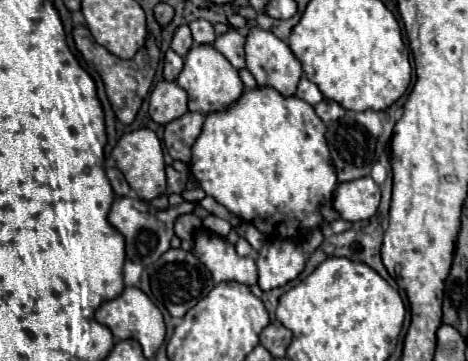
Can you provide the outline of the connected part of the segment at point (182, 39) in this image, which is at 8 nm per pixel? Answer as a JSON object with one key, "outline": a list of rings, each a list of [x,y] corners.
{"outline":[[[184,24],[184,26],[178,26],[176,32],[174,32],[174,38],[172,38],[172,44],[170,48],[178,54],[178,56],[186,56],[188,50],[192,48],[194,40],[192,40],[192,34],[190,34],[190,28]]]}

